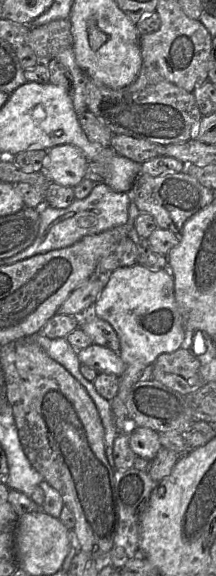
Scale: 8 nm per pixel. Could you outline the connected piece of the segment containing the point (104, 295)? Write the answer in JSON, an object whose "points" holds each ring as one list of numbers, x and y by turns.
{"points":[[141,265,121,267,114,270,94,304,94,313,108,322,120,342,119,357,125,364,124,372,118,377,118,392,110,400,118,434,130,435,136,427,127,418,126,400,133,385,140,380,145,368,157,357,179,349,185,338,185,329,174,296,174,279,162,269,151,271]]}

